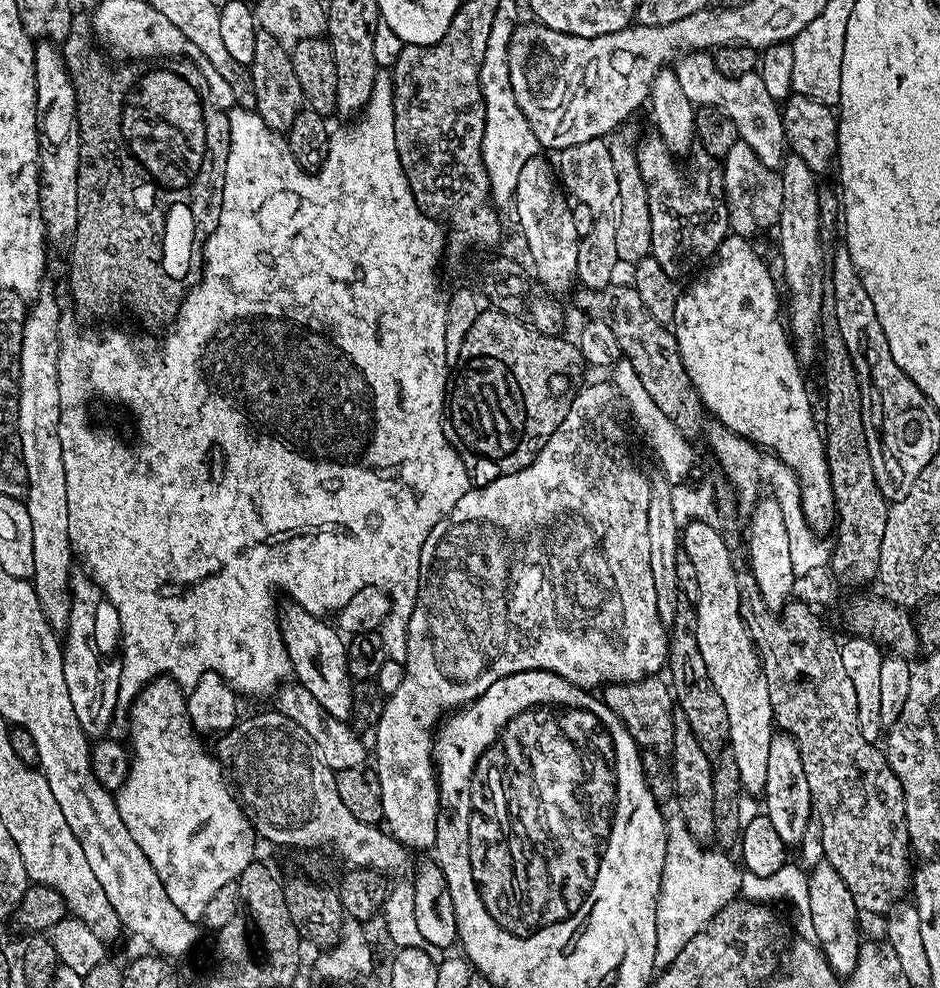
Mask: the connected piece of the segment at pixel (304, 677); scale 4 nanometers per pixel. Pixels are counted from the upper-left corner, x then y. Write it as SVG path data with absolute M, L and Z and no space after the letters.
M289 603L288 609L279 613L280 632L284 636L284 645L288 651L288 657L292 663L295 679L302 687L310 691L334 718L347 721L352 714L352 686L353 679L348 675L348 654L346 640L333 625L327 624L327 619L315 616L307 612L302 606Z

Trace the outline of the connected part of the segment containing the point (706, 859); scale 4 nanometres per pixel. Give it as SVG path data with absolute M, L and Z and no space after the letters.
M669 815L666 823L666 862L662 866L660 897L656 900L656 967L660 970L678 958L682 946L705 928L716 912L741 895L740 887L746 881L741 865L720 852L711 852L708 846L696 840L694 834L686 830L681 816Z

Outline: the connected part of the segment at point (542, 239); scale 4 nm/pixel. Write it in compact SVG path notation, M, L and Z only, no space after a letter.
M536 155L523 166L518 177L514 209L528 256L532 259L531 271L540 285L550 293L571 293L577 283L578 246L580 235L574 230L572 204L559 179L557 169L547 160L547 155Z

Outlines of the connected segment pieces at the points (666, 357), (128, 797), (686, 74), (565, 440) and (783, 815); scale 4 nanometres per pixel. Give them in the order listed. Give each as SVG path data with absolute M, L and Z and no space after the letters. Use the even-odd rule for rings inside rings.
M619 282L613 283L607 290L577 287L574 292L576 304L585 312L588 320L600 320L617 338L623 359L630 361L635 373L642 380L650 398L655 405L666 414L666 418L673 423L685 437L692 438L696 431L704 424L706 409L700 400L695 386L690 382L690 374L686 374L686 366L682 366L682 358L678 350L675 336L665 325L654 322L650 318L650 310L642 306L642 298L638 298L635 287L623 288Z
M157 678L145 684L132 702L130 715L131 764L124 784L114 793L118 814L122 814L122 822L126 822L130 838L138 842L142 854L146 854L150 866L154 866L178 910L182 910L190 921L203 921L206 902L210 902L222 886L236 882L246 866L254 861L257 832L234 795L220 760L204 749L203 742L199 740L201 737L192 727L186 692L181 685L171 678Z
M690 52L674 64L678 83L686 98L694 106L717 108L738 130L740 140L759 158L767 168L779 169L786 155L784 139L784 113L781 105L766 91L759 71L741 76L727 76L718 70L715 59L708 52Z
M611 383L586 385L576 397L571 397L566 418L562 418L558 430L554 430L554 434L550 434L546 446L542 446L542 450L532 459L530 466L526 466L514 474L499 475L489 479L485 488L469 487L468 493L462 498L458 498L458 506L454 506L454 510L450 510L450 514L440 519L438 526L434 526L434 530L430 530L420 555L420 593L416 599L414 614L410 618L410 626L408 627L408 651L402 657L404 677L398 690L385 699L382 718L374 729L374 735L376 735L374 769L382 790L379 813L386 822L388 819L387 831L406 849L431 849L436 843L436 819L440 813L440 786L438 783L438 769L434 763L434 733L449 713L453 710L463 709L465 706L471 706L479 698L480 695L476 693L474 688L480 688L478 684L484 684L484 680L486 680L486 676L484 676L482 680L474 682L472 686L460 686L460 690L458 690L458 686L454 686L452 690L448 686L448 690L444 690L444 686L440 686L442 680L438 680L438 676L430 676L430 674L434 674L432 668L504 668L504 672L508 676L515 672L553 672L562 678L566 678L566 682L570 682L574 686L596 690L606 684L629 684L635 680L644 680L648 676L657 675L661 671L659 668L663 669L667 665L669 633L666 631L664 623L659 620L650 564L647 511L650 503L651 482L646 473L644 474L642 469L636 468L635 462L628 457L628 448L624 445L624 420L626 422L620 395ZM576 526L584 526L584 528L578 528L578 532L574 532L574 538L576 538L574 544L582 544L582 546L574 546L574 550L566 552L566 556L568 556L568 562L566 562L562 556L558 556L554 552L556 552L556 548L560 548L558 544L562 544L562 540L566 544L566 538L570 538L568 532ZM590 530L598 532L598 536L596 536L596 546L598 548L606 548L608 540L612 540L616 550L612 550L612 558L596 558L600 562L600 570L596 572L594 578L592 578L592 572L590 572L590 580L588 580L582 574L582 568L576 566L578 564L576 556L584 554L590 548L590 536L586 534ZM522 538L532 542L532 548L526 554L522 550L524 548ZM564 562L572 564L572 568L576 570L576 588L574 588L574 590L578 590L578 594L574 594L576 600L556 598L556 590L560 590L558 582L562 578L562 574L558 574L558 570L562 570Z
M777 731L770 742L762 808L786 846L799 845L807 824L814 818L814 805L810 786L806 783L806 770L802 767L802 754L798 750L798 742L786 732Z

